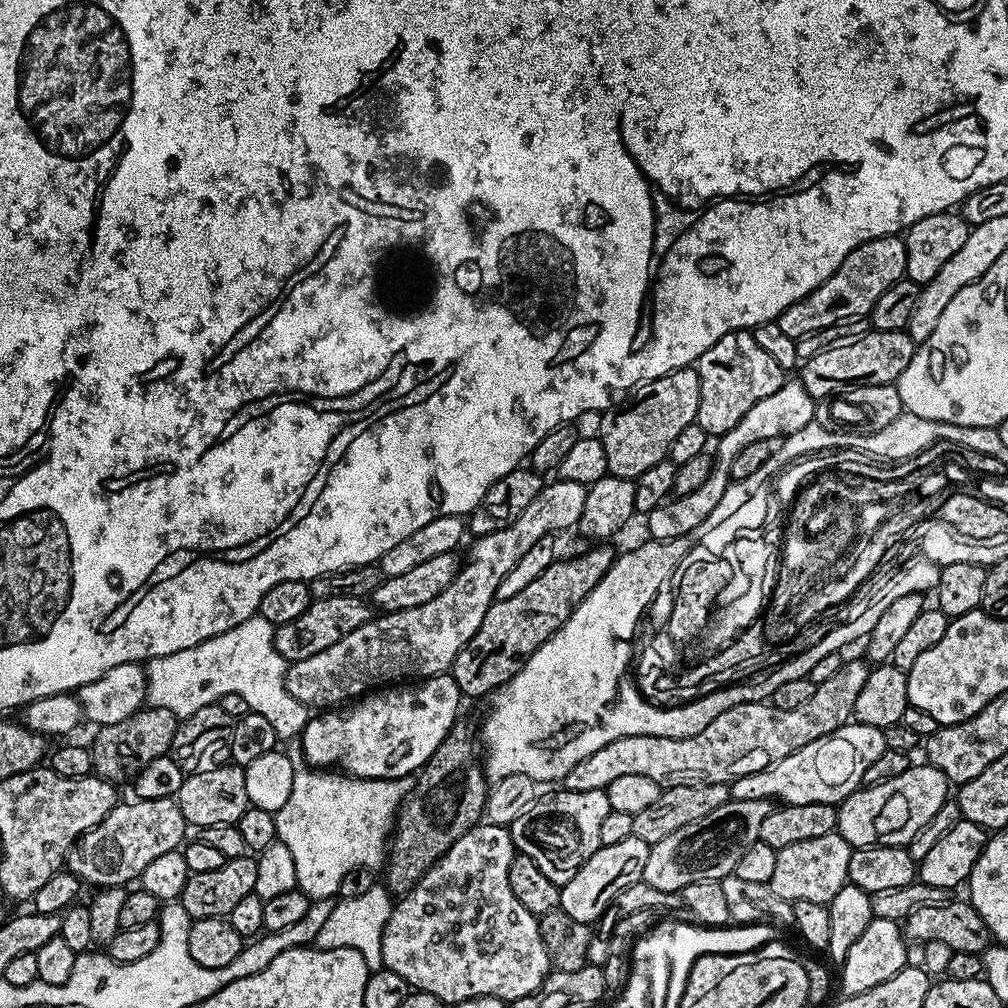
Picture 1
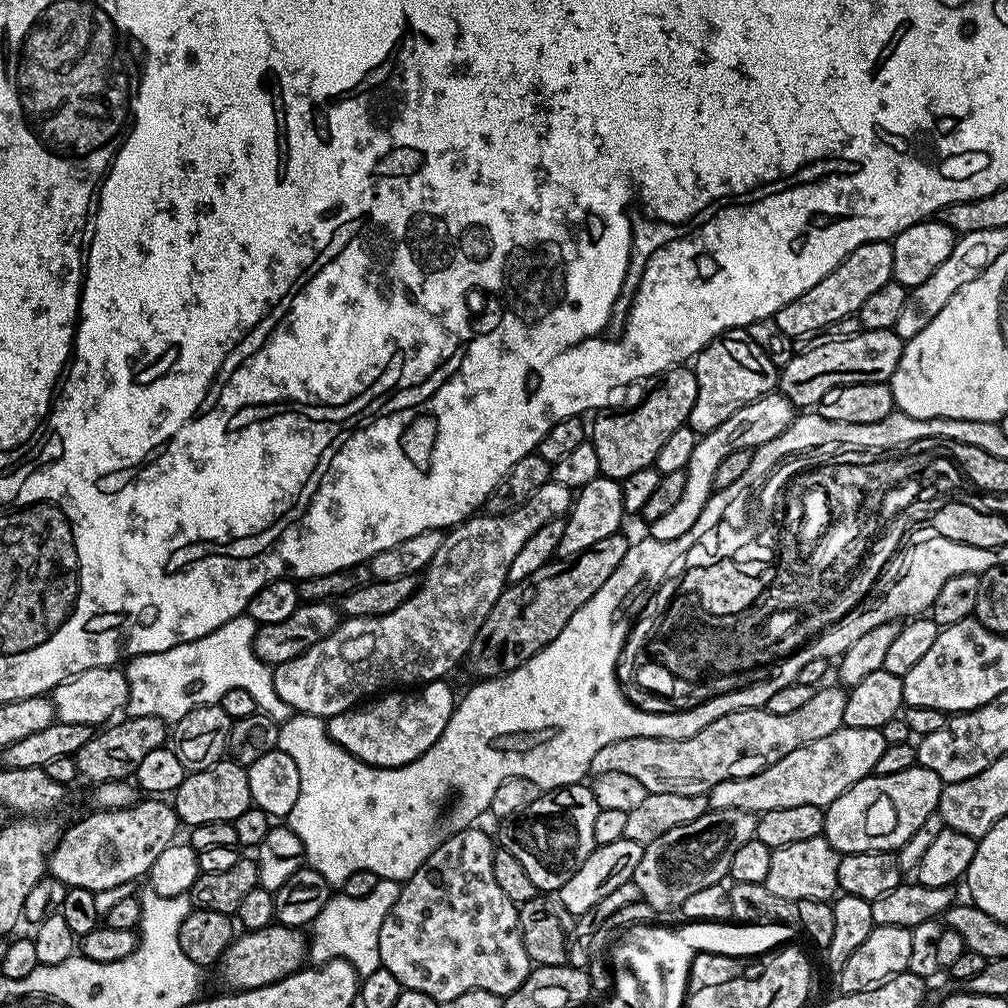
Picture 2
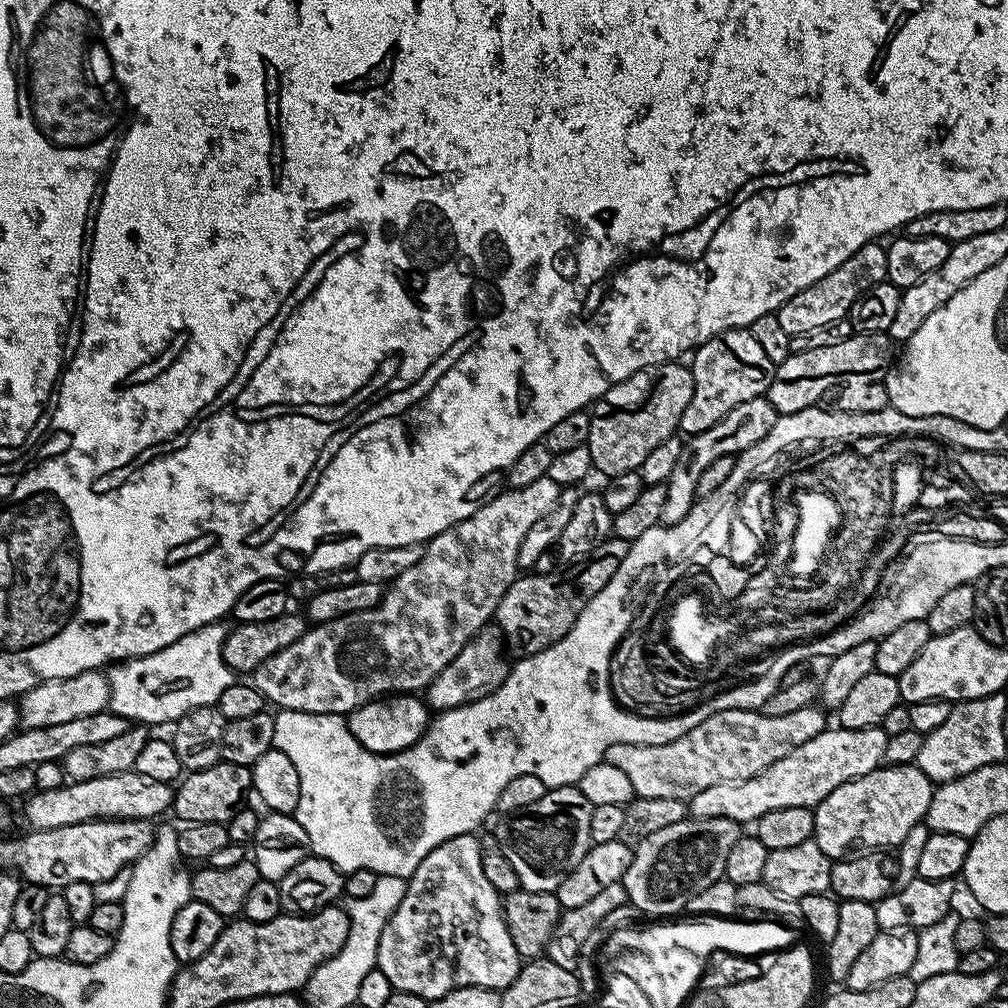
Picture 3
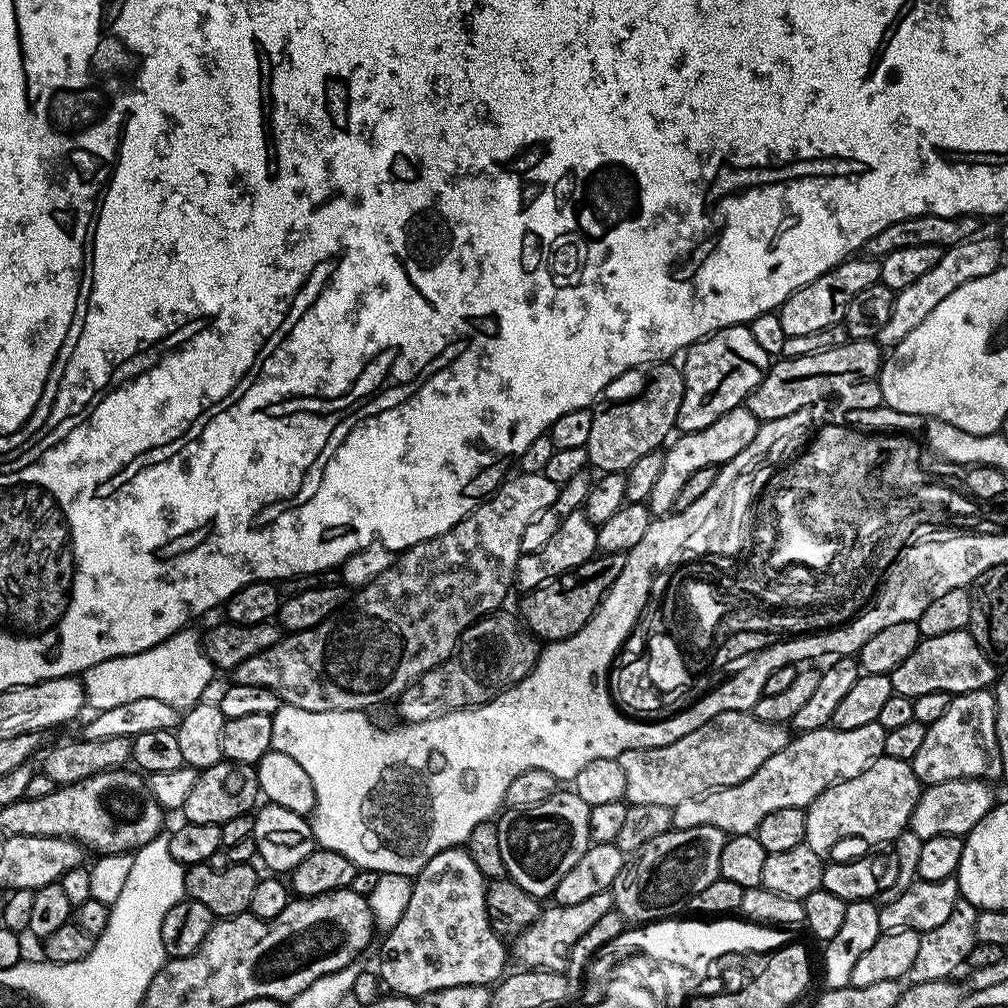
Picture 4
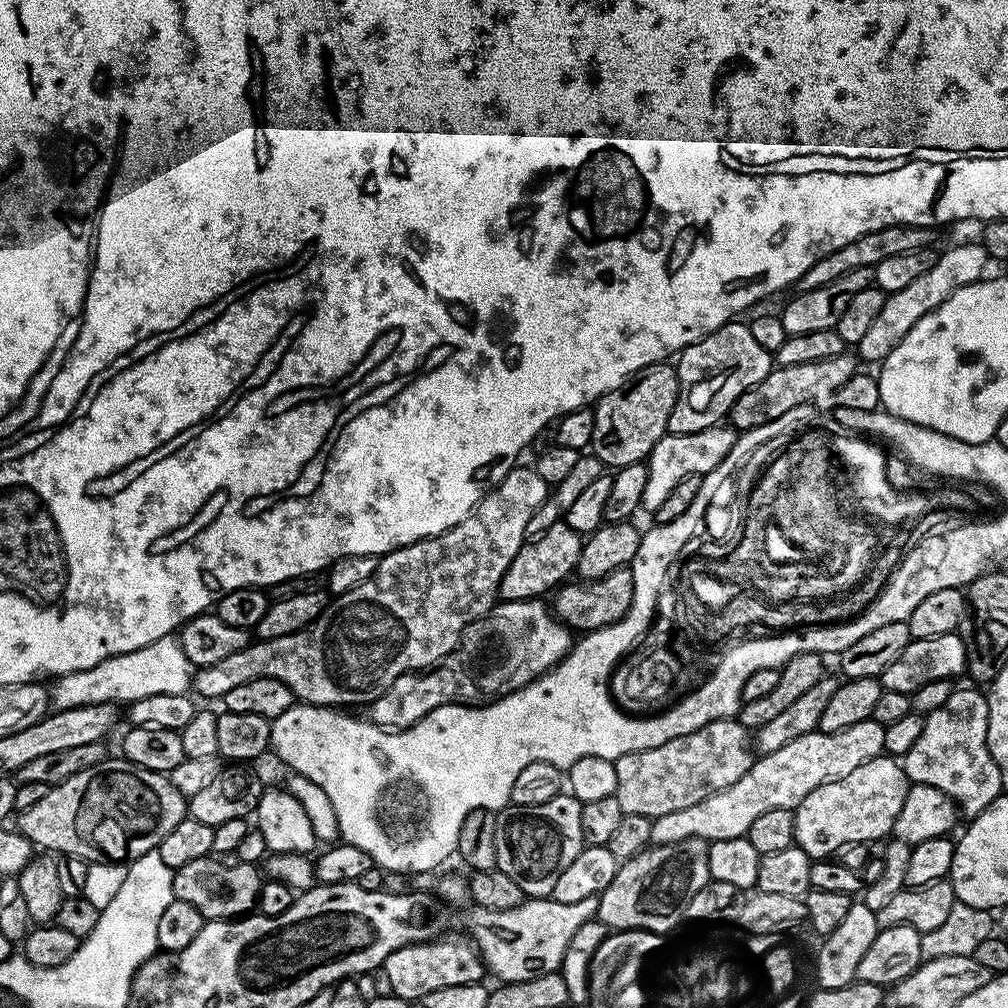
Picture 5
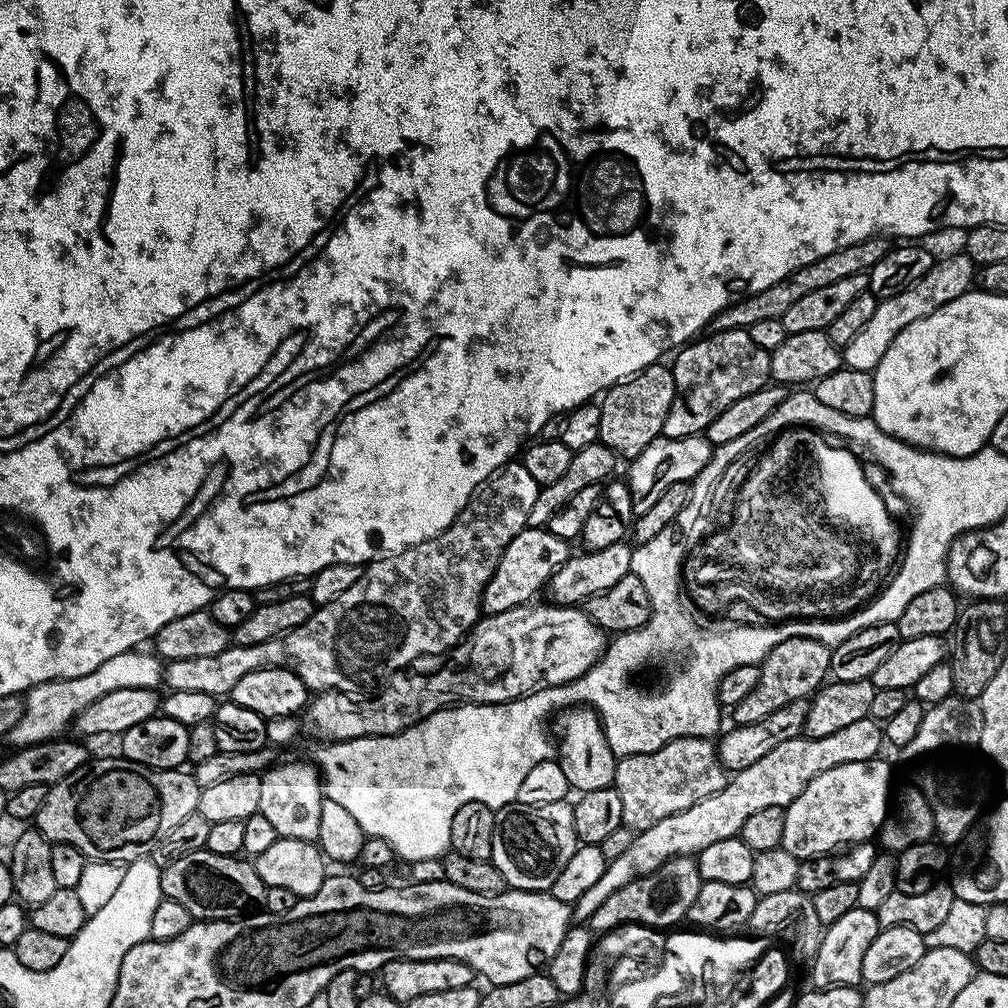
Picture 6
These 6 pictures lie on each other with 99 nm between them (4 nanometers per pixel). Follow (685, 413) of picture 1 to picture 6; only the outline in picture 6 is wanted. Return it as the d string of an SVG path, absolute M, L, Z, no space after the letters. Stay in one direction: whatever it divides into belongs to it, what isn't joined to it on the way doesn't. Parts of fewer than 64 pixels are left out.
M657 362L637 372L634 376L615 384L603 393L599 401L602 410L602 426L599 443L605 444L617 457L631 458L642 454L650 442L654 442L664 431L666 414L676 397L676 383L671 367Z

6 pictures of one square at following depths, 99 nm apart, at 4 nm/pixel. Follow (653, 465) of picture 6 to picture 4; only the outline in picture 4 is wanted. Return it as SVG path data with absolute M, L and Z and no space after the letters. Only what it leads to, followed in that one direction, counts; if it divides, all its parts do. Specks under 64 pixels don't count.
M741 406L722 414L718 422L710 422L710 426L702 430L677 435L667 445L662 462L662 474L658 482L654 482L654 490L650 490L650 498L646 501L649 512L656 518L669 515L675 509L682 486L686 486L686 481L689 480L690 474L694 474L694 470L732 464L735 457L742 454L742 450L757 443L756 435L761 435L761 432L762 421L754 418L748 407Z

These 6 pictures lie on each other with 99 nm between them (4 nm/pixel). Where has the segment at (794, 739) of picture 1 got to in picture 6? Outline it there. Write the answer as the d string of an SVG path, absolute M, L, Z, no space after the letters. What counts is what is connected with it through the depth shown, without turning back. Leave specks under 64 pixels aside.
M706 736L674 738L653 752L621 756L616 762L614 787L622 798L622 825L631 832L650 830L654 822L690 810L702 798L718 794L727 786L729 773L720 765L716 744Z

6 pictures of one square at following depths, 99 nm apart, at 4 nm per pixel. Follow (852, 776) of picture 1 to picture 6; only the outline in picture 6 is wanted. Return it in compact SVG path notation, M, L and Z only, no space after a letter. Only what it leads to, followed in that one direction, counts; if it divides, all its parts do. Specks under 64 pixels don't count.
M869 718L862 722L853 722L834 734L826 734L826 738L810 738L802 735L796 740L782 742L782 746L774 746L766 758L758 758L754 766L746 766L746 770L735 773L729 779L727 786L718 790L718 794L710 794L710 798L702 798L690 810L682 810L678 814L670 814L670 818L662 818L662 822L654 822L650 830L636 833L634 842L618 858L609 860L602 878L582 894L574 905L574 916L577 921L586 922L614 894L626 886L626 882L634 882L634 878L650 875L654 870L662 867L667 860L675 856L695 857L706 846L714 842L722 842L722 838L730 838L739 833L742 822L750 818L757 810L765 806L778 806L785 809L802 790L806 790L808 783L822 770L834 770L834 766L842 766L846 762L862 762L875 760L881 755L882 728L877 721Z

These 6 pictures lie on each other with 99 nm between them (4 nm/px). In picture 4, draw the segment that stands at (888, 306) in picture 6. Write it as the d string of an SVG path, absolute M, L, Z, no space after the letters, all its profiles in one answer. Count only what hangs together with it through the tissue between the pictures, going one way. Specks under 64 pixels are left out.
M973 238L953 248L943 249L938 258L938 266L932 267L911 286L906 286L896 293L894 311L890 313L890 319L886 321L886 326L882 326L878 337L881 349L891 350L895 348L896 344L902 342L902 338L906 338L906 334L911 334L949 294L954 294L954 290L958 290L958 286L966 286L966 282L970 282L974 278L986 278L986 274L990 274L995 268L1000 267L1002 245L999 239L980 239Z

